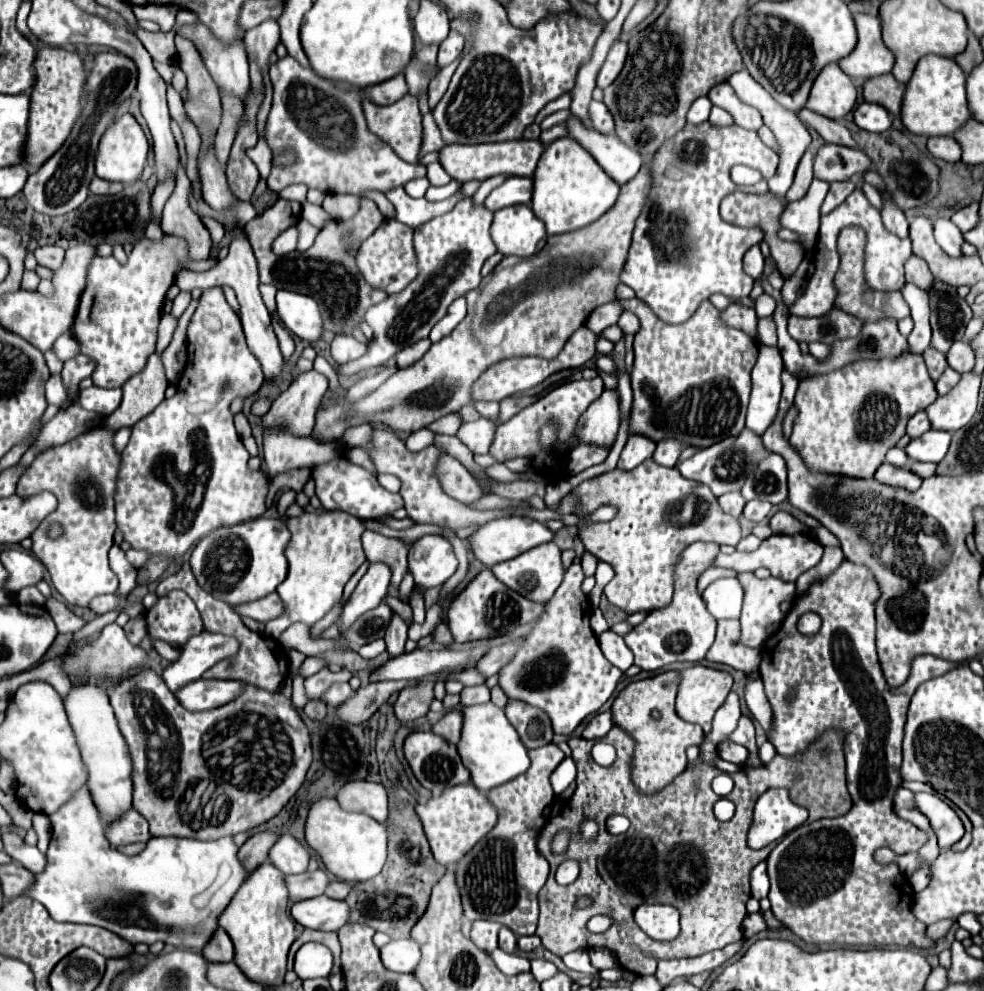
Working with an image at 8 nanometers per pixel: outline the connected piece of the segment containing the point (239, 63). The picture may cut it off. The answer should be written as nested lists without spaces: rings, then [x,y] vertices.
[[[201,22],[197,24],[185,24],[179,28],[179,34],[189,38],[201,52],[203,60],[205,60],[205,68],[209,70],[211,78],[215,80],[217,88],[221,94],[225,96],[235,96],[241,100],[241,104],[245,106],[245,98],[249,94],[249,64],[247,64],[247,54],[243,44],[233,44],[233,46],[223,46],[213,34],[209,34],[209,28],[205,28]]]

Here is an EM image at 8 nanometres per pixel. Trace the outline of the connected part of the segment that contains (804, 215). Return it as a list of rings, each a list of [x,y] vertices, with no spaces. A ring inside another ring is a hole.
[[[813,178],[809,192],[803,200],[787,204],[783,214],[779,216],[781,228],[789,228],[799,234],[799,242],[805,250],[805,254],[811,254],[813,244],[817,240],[817,228],[819,228],[819,206],[829,190],[829,184],[823,180]]]

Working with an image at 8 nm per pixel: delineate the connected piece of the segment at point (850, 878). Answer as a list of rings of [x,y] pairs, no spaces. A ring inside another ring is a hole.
[[[845,560],[827,580],[813,584],[811,590],[801,596],[791,612],[785,616],[781,628],[777,628],[761,648],[759,676],[765,684],[767,700],[773,708],[773,728],[767,732],[767,740],[775,746],[777,754],[793,756],[805,750],[825,728],[845,728],[845,760],[847,760],[847,788],[853,798],[853,806],[847,814],[837,818],[817,820],[799,826],[783,836],[767,858],[767,872],[771,880],[769,900],[775,918],[787,926],[793,934],[809,944],[835,944],[835,946],[917,946],[931,948],[933,940],[925,938],[925,924],[911,914],[913,888],[899,876],[895,862],[879,864],[873,854],[877,848],[891,848],[895,854],[907,854],[919,850],[927,842],[927,834],[911,822],[899,818],[893,808],[893,796],[901,786],[901,740],[907,720],[907,708],[911,696],[921,682],[937,678],[955,662],[947,662],[935,656],[915,656],[911,662],[911,674],[903,686],[891,688],[885,682],[881,664],[875,650],[875,602],[879,598],[879,586],[873,574],[859,564]],[[815,612],[821,618],[817,634],[807,636],[797,630],[797,622],[803,614]]]

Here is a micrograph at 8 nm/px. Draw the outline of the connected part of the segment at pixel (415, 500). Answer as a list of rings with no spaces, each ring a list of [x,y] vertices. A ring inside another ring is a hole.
[[[373,430],[373,444],[375,444],[375,448],[369,452],[369,456],[373,458],[377,472],[393,474],[401,480],[401,484],[403,484],[401,498],[405,500],[405,510],[413,522],[447,524],[447,528],[461,528],[461,526],[469,526],[469,524],[485,524],[485,522],[501,516],[501,510],[487,510],[487,512],[471,510],[465,504],[457,502],[455,498],[449,498],[441,490],[441,486],[433,474],[433,466],[435,466],[437,458],[441,456],[441,450],[437,450],[435,446],[427,446],[425,450],[421,450],[417,454],[409,452],[405,448],[405,442],[399,440],[391,430]]]

